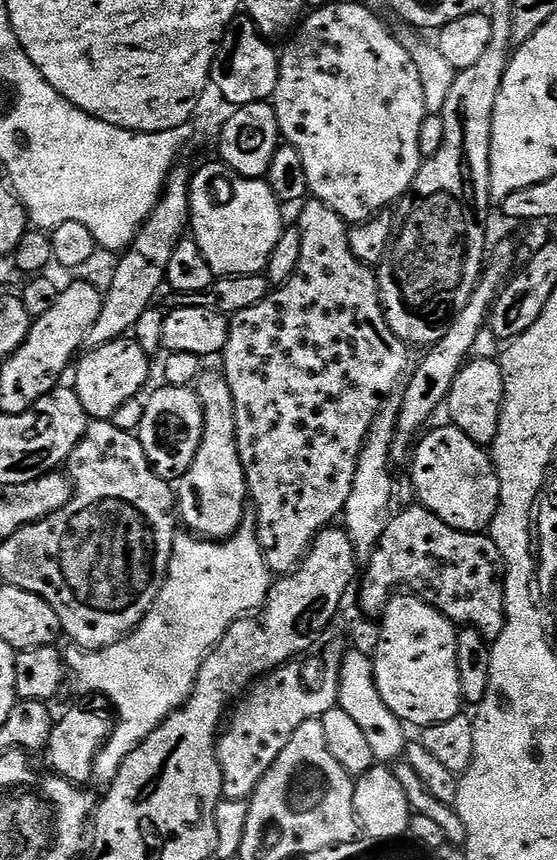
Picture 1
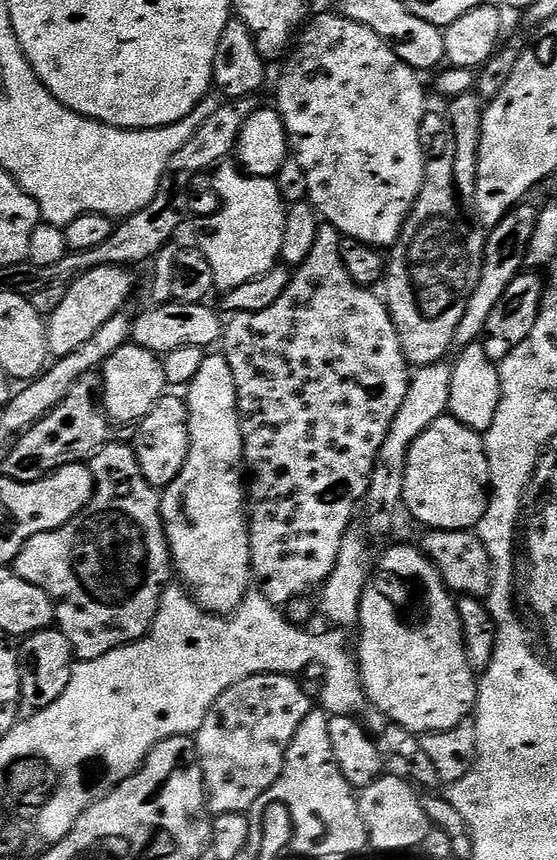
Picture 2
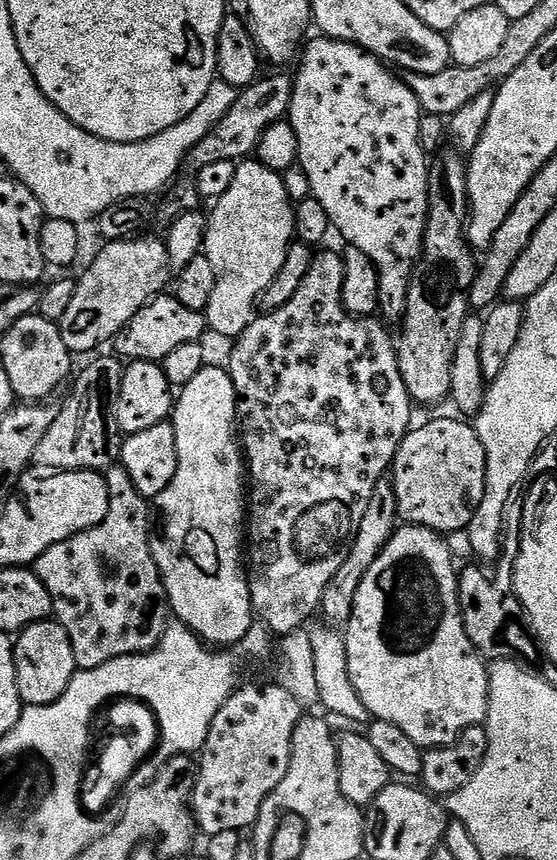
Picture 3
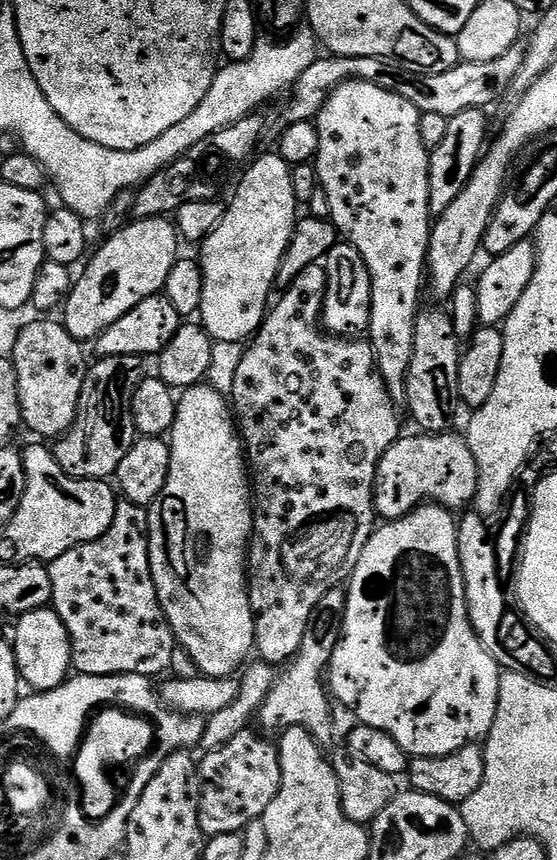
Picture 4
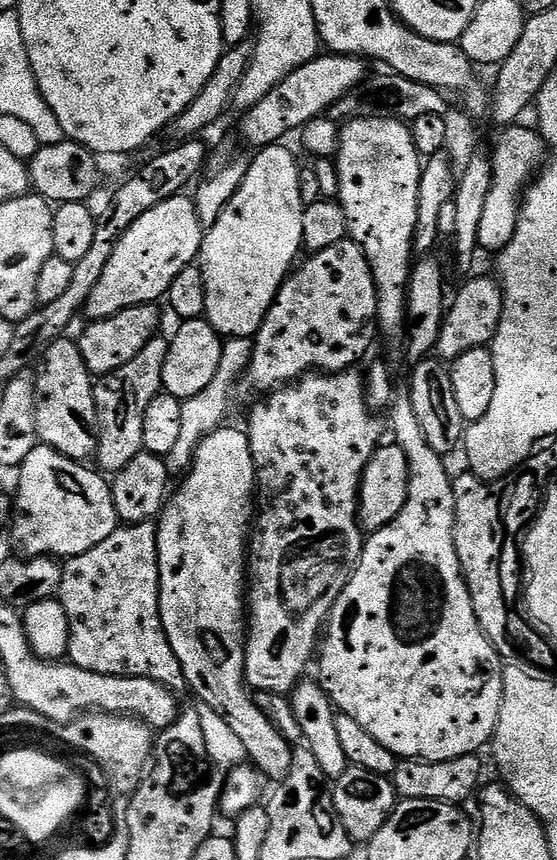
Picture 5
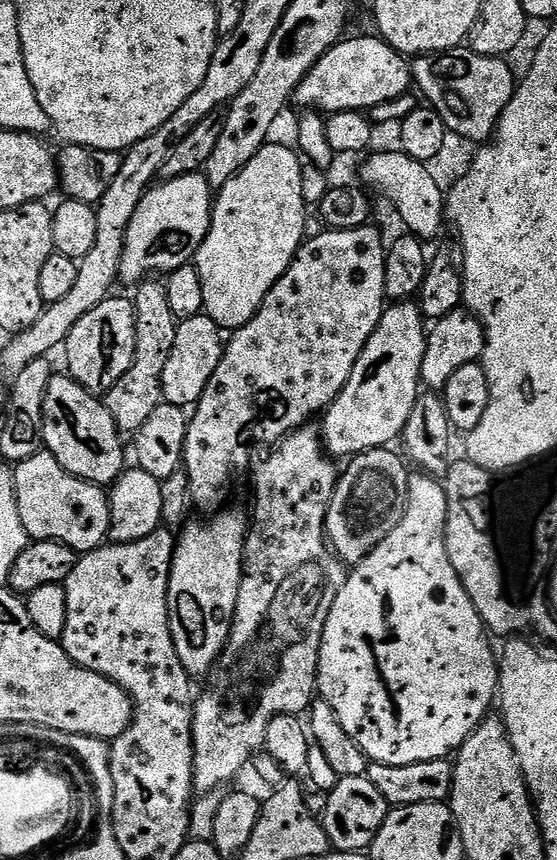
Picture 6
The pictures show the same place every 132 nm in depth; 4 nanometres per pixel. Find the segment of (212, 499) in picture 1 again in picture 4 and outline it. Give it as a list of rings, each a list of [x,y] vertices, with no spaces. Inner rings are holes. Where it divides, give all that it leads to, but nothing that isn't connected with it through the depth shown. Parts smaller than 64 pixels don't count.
[[[201,382],[192,388],[185,388],[179,393],[176,401],[176,420],[172,424],[170,433],[170,470],[168,481],[158,494],[158,498],[148,508],[148,549],[150,550],[150,570],[154,578],[154,586],[158,594],[158,602],[164,611],[164,617],[168,619],[168,625],[172,627],[172,633],[176,636],[177,645],[188,651],[190,659],[196,663],[195,671],[205,676],[228,678],[232,672],[232,616],[240,612],[242,608],[242,594],[248,591],[248,577],[246,575],[246,553],[252,535],[252,506],[250,503],[250,476],[246,471],[246,449],[240,439],[237,425],[234,423],[234,413],[226,396]]]

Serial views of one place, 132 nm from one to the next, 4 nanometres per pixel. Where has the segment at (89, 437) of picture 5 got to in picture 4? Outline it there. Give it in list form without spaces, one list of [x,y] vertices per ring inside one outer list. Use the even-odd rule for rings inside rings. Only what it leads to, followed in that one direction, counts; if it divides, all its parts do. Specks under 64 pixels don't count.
[[[42,318],[14,342],[10,357],[14,370],[18,374],[18,398],[20,399],[20,419],[25,429],[33,432],[33,437],[52,436],[59,438],[70,430],[78,414],[78,402],[84,385],[84,352],[81,341],[75,340],[63,323]]]

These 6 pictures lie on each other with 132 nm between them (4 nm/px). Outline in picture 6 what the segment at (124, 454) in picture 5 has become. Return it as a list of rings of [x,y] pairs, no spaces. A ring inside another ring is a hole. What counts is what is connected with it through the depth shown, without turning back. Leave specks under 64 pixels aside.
[[[145,279],[135,292],[136,353],[134,362],[130,370],[122,374],[122,378],[118,378],[118,382],[114,382],[112,389],[103,397],[104,405],[110,410],[110,418],[114,418],[122,434],[139,432],[146,418],[150,418],[150,414],[154,414],[154,410],[162,402],[162,370],[166,370],[170,350],[174,350],[174,334],[178,323],[176,315],[170,310],[170,302],[166,299],[164,285],[159,279]]]

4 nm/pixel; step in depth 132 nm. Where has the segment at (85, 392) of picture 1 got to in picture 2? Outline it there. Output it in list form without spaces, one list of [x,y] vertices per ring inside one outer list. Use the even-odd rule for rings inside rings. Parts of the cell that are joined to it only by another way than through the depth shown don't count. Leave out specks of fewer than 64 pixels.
[[[127,343],[122,350],[114,350],[102,369],[102,403],[104,412],[113,425],[135,425],[165,395],[164,362],[157,353],[134,343]]]

